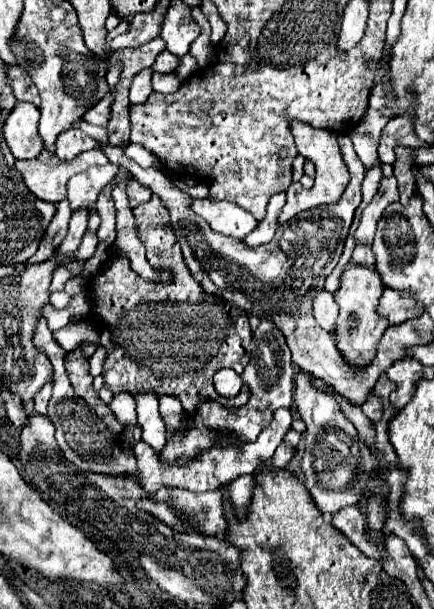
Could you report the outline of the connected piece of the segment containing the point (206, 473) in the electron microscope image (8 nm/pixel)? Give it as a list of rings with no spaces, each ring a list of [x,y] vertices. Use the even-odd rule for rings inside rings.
[[[280,407],[276,409],[270,425],[266,425],[266,429],[258,435],[258,441],[254,443],[244,443],[242,447],[216,447],[210,449],[202,455],[198,455],[196,459],[192,459],[188,463],[188,467],[164,467],[160,461],[160,455],[146,443],[136,443],[134,445],[134,455],[138,461],[138,475],[140,475],[140,483],[142,489],[146,493],[156,493],[160,487],[180,487],[180,489],[188,489],[188,491],[212,491],[218,489],[230,481],[234,481],[240,475],[252,473],[256,471],[264,461],[272,459],[276,447],[282,443],[284,435],[288,433],[288,429],[293,422],[293,414],[291,407]]]

